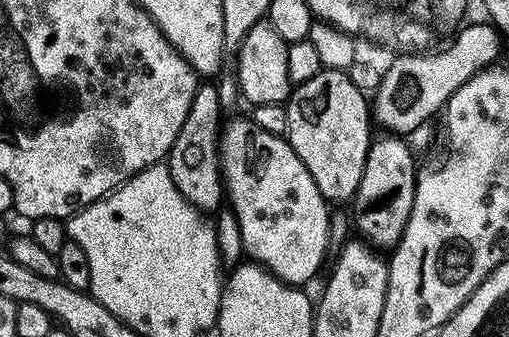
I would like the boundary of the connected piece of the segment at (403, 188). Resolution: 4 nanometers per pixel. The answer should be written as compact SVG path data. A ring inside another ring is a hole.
M400 136L377 137L366 156L366 168L362 176L362 184L358 184L354 205L356 205L356 226L360 229L359 234L371 245L381 248L388 246L394 248L400 243L400 237L404 235L406 224L410 220L410 212L414 208L414 192L416 191L416 171L418 161L412 155L412 150L407 146L405 139Z

